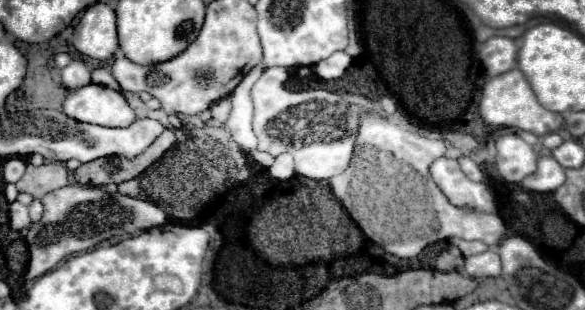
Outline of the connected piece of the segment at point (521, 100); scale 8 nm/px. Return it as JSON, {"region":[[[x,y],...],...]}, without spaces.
{"region":[[[511,69],[507,73],[499,75],[499,77],[489,79],[483,85],[479,115],[491,127],[517,127],[517,129],[529,131],[529,133],[539,135],[539,137],[543,137],[543,135],[547,135],[551,131],[557,131],[563,125],[563,115],[545,109],[537,101],[537,97],[533,95],[529,83],[525,81],[525,77],[523,77],[523,73],[519,69]]]}

